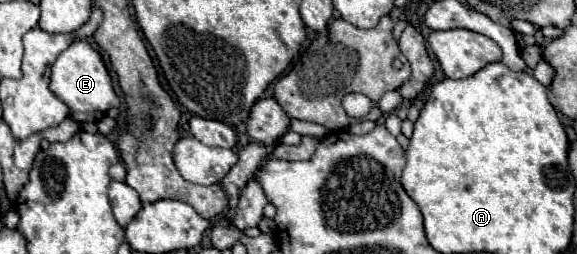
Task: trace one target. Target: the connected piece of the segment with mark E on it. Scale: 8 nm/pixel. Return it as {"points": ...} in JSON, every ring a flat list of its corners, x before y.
{"points":[[84,39,72,41,70,47,58,55,58,59,52,65,50,89,68,105,70,119,78,123,82,121,96,123,106,115,108,109,122,105,122,97,114,89,114,81,102,55]]}

